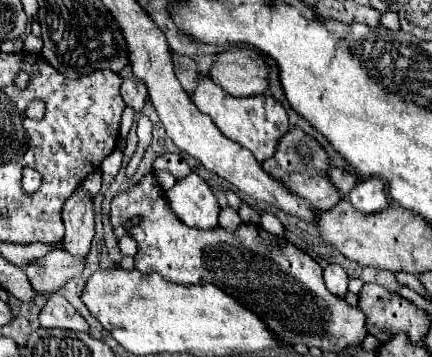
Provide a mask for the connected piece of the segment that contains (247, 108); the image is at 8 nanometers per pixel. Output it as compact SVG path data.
M198 74L198 88L192 94L192 102L200 112L208 114L214 120L214 124L226 138L248 148L258 162L268 160L274 154L278 140L288 132L288 114L274 96L270 94L266 96L258 94L246 98L230 96L218 84L210 82L210 74Z

